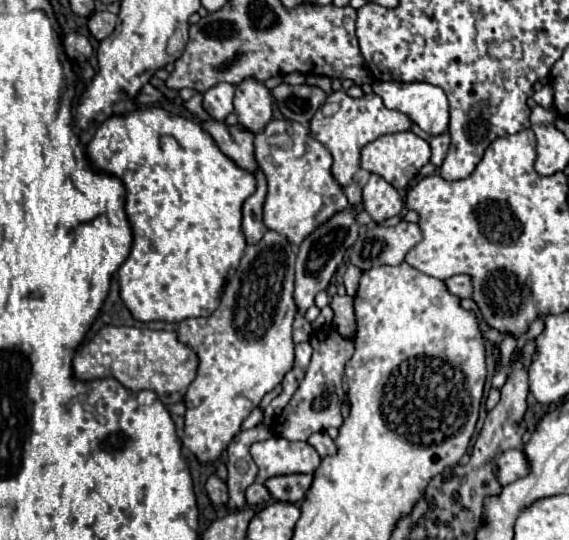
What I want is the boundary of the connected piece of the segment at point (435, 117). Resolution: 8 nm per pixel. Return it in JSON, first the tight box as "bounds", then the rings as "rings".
{"bounds":[372,82,448,136],"rings":[[[374,82],[372,90],[390,110],[400,110],[424,132],[436,136],[448,130],[448,98],[442,88],[426,82]]]}

